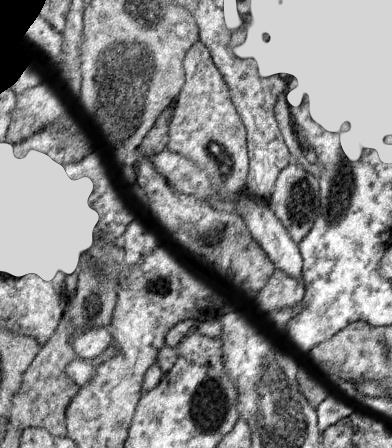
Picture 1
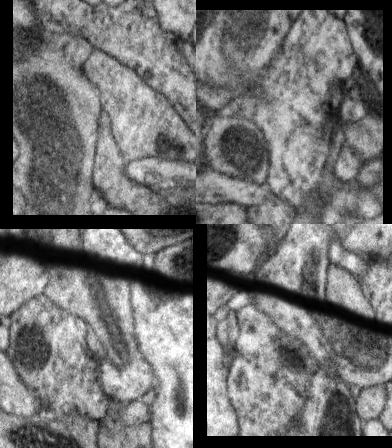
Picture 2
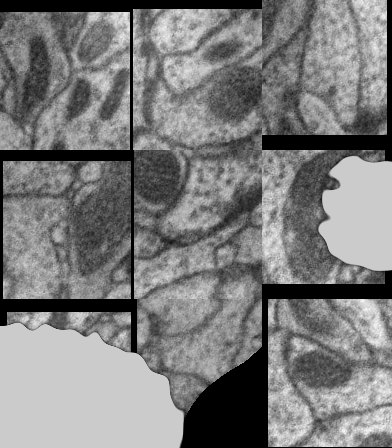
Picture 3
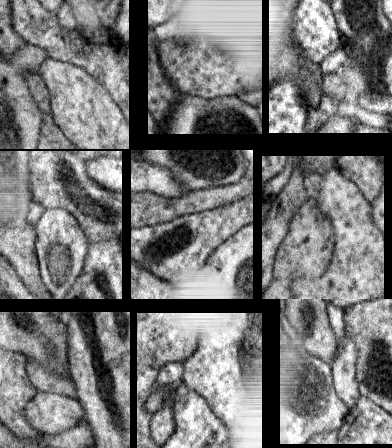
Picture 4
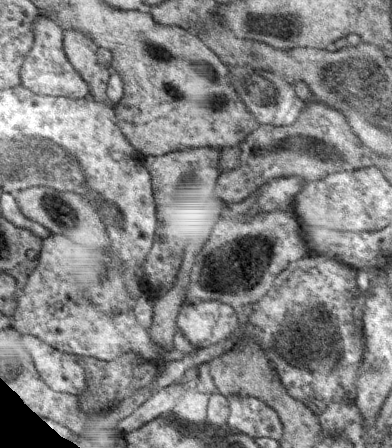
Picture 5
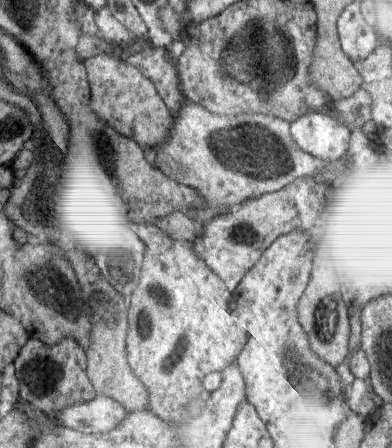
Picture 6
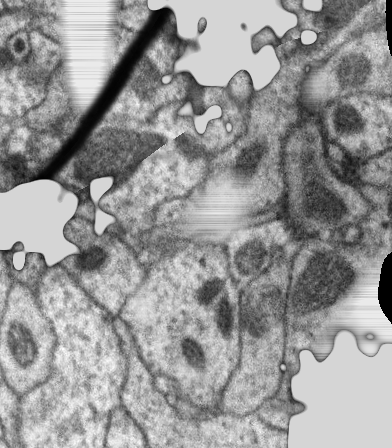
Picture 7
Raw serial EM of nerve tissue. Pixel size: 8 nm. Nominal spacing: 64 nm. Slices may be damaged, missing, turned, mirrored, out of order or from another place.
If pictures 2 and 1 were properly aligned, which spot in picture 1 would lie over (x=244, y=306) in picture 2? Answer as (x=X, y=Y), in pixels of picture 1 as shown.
(x=196, y=338)

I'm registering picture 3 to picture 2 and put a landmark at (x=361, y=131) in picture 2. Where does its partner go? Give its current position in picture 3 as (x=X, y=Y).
(x=261, y=235)

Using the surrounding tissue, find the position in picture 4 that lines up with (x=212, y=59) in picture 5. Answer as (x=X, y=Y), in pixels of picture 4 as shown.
(x=71, y=322)

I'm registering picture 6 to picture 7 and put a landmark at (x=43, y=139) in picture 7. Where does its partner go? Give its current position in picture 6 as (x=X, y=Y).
(x=348, y=107)

